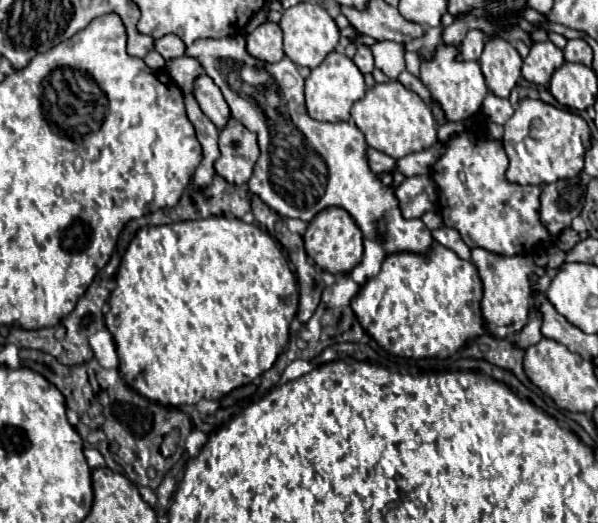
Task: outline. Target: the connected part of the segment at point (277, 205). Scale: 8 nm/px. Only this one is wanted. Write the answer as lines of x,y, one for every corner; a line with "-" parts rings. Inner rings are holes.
241,34
219,40
197,40
187,48
187,56
199,58
207,76
223,92
233,118
257,134
261,156
255,162
249,190
279,216
309,222
317,212
337,206
349,212
363,236
379,240
381,246
387,248
387,254
425,254
431,250
431,244
435,242
431,230
419,218
405,220
397,208
397,200
393,200
393,190
387,188
373,172
369,172
369,166
365,164
367,144
361,130
351,122
319,122
307,114
303,76
287,56
275,64
261,64
247,54
245,38
-
243,64
251,64
257,70
267,70
275,78
281,102
275,108
269,106
269,112
249,96
243,98
231,88
229,74
237,72

